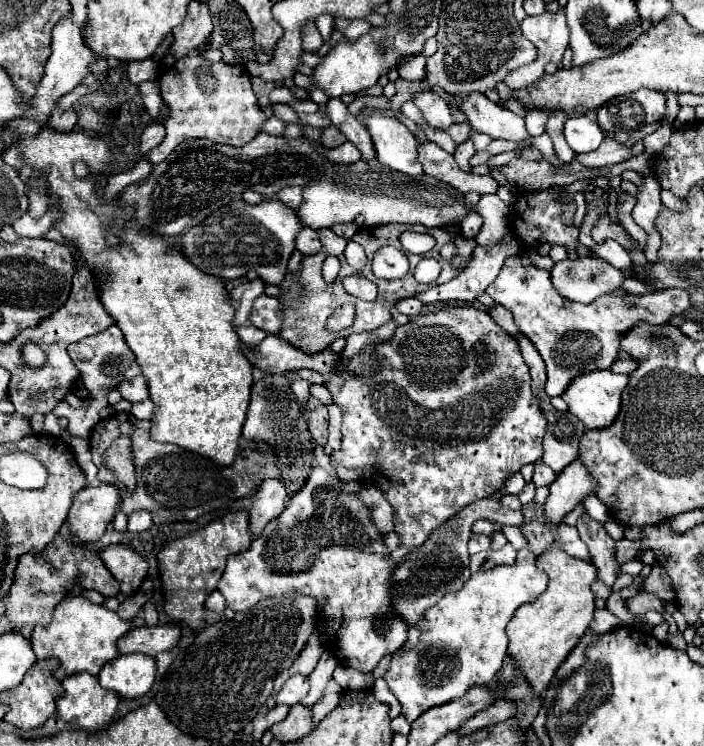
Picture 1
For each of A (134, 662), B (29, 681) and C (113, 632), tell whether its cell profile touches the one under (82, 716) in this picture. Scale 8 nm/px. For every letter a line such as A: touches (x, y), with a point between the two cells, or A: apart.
A: touches (107, 688)
B: touches (59, 697)
C: touches (79, 673)

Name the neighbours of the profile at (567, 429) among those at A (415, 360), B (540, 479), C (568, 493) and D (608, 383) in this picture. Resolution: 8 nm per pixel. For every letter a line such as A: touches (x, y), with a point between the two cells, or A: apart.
A: touches (544, 432)
B: touches (549, 467)
C: touches (566, 466)
D: touches (577, 418)

